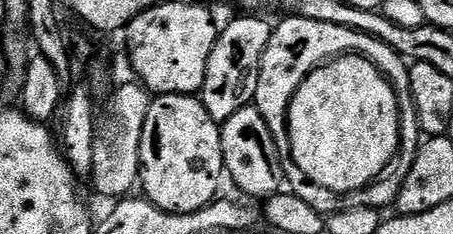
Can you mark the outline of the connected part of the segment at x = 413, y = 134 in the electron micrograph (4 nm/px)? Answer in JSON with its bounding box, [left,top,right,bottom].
[288,32,420,214]

